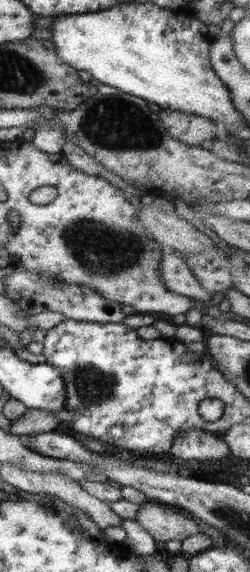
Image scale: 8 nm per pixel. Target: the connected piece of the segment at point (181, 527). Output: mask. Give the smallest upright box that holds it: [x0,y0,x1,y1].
[135,503,199,543]

